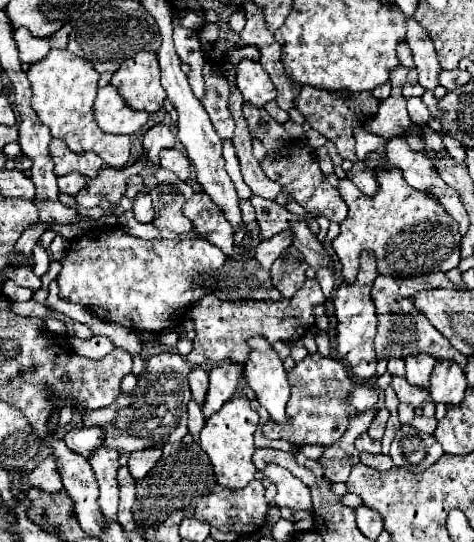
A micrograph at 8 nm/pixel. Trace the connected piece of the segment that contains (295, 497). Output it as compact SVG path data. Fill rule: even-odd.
M269 464L263 470L265 478L269 478L275 486L277 486L277 506L287 506L291 510L307 510L309 514L313 514L313 502L311 502L311 492L309 488L297 480L289 470L277 466L277 464Z

